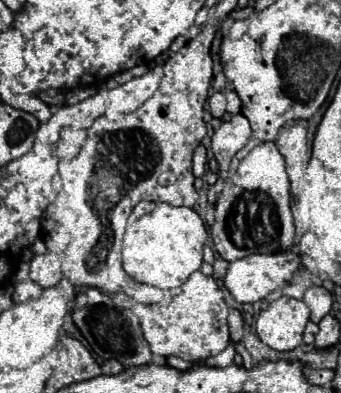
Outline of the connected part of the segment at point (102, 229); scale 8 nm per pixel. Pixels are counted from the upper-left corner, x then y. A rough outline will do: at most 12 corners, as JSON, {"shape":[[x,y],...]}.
{"shape":[[212,24],[136,112],[100,116],[44,210],[74,286],[140,304],[120,260],[144,198],[192,208]]}

